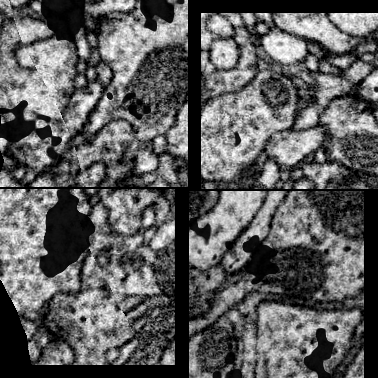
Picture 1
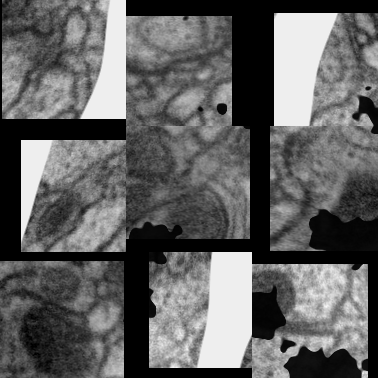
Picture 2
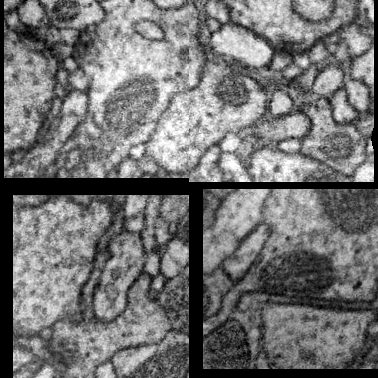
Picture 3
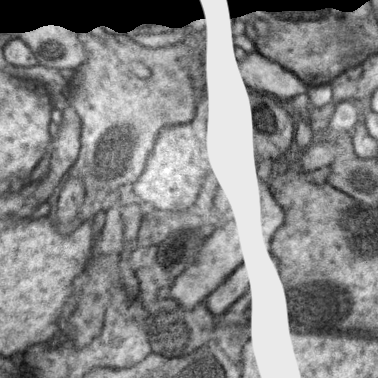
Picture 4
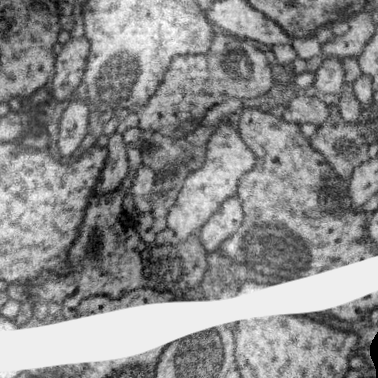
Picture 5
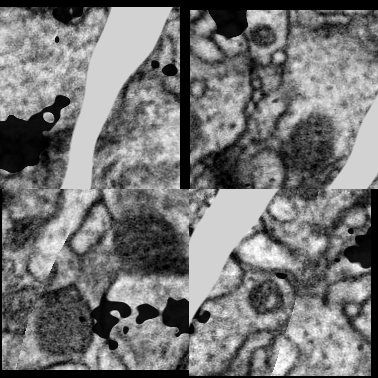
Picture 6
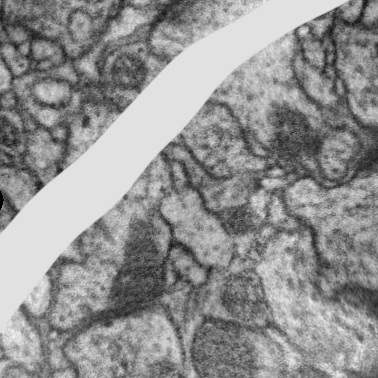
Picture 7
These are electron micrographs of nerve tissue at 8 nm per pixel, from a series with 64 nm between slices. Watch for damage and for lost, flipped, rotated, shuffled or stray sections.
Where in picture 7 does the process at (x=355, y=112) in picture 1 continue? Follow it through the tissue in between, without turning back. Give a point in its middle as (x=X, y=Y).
(x=43, y=154)

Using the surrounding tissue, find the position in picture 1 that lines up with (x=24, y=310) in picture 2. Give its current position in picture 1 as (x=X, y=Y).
(x=337, y=178)

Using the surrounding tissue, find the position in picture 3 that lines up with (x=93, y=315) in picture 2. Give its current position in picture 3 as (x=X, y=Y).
(x=363, y=173)

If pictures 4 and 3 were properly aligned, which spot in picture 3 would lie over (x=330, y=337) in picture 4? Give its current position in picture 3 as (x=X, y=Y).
(x=313, y=306)

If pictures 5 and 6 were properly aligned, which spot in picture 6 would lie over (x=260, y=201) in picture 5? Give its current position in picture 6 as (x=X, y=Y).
(x=124, y=197)

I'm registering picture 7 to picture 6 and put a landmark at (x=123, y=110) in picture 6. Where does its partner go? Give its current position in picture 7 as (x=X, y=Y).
(x=315, y=255)

